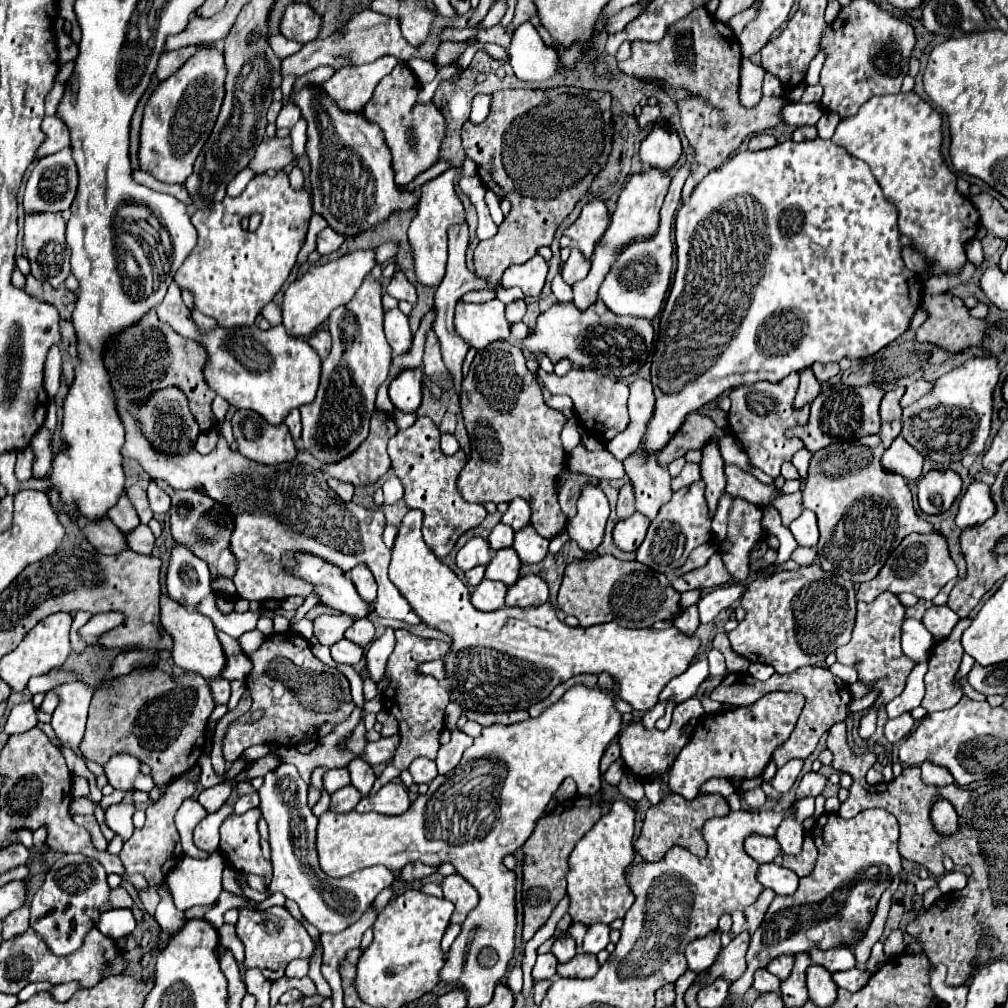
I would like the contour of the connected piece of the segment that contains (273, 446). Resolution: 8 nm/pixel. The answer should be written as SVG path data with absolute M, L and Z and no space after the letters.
M236 410L232 416L238 452L260 464L282 464L294 460L298 450L286 424L272 426L260 414Z

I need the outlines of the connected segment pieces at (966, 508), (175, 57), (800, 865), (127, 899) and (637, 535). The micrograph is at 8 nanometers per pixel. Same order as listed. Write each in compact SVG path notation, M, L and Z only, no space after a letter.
M974 482L968 486L964 498L960 500L960 510L956 514L956 524L966 530L984 524L996 514L996 504L990 498L990 488L984 482Z
M188 46L188 48L180 48L180 50L172 50L172 52L164 52L158 60L156 66L156 78L158 80L166 80L168 76L172 76L172 72L180 70L190 56L196 54L196 46Z
M810 836L804 838L804 848L800 856L782 856L782 866L794 870L798 876L808 876L814 868L814 860L816 860L816 846L814 840Z
M114 888L112 892L110 892L110 900L108 900L108 904L104 906L104 910L112 910L112 908L134 908L134 900L132 900L132 896L126 892L126 888Z
M636 512L632 518L620 520L612 532L614 546L622 552L636 552L636 548L640 546L640 540L644 540L646 536L648 524L650 520L640 512Z

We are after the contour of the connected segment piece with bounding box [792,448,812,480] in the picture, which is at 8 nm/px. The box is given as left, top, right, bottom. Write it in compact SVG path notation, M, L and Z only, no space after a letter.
M806 448L798 450L798 452L794 454L794 458L792 458L792 464L798 468L798 472L800 472L800 478L802 478L802 480L806 478L806 470L808 470L810 460L812 460L812 454L810 454Z

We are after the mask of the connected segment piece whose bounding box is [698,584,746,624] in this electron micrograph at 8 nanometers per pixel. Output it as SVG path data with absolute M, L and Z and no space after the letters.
M728 584L728 586L718 586L712 592L708 592L706 596L702 596L702 600L698 602L700 622L702 624L712 622L722 610L736 604L744 592L746 592L744 584Z

